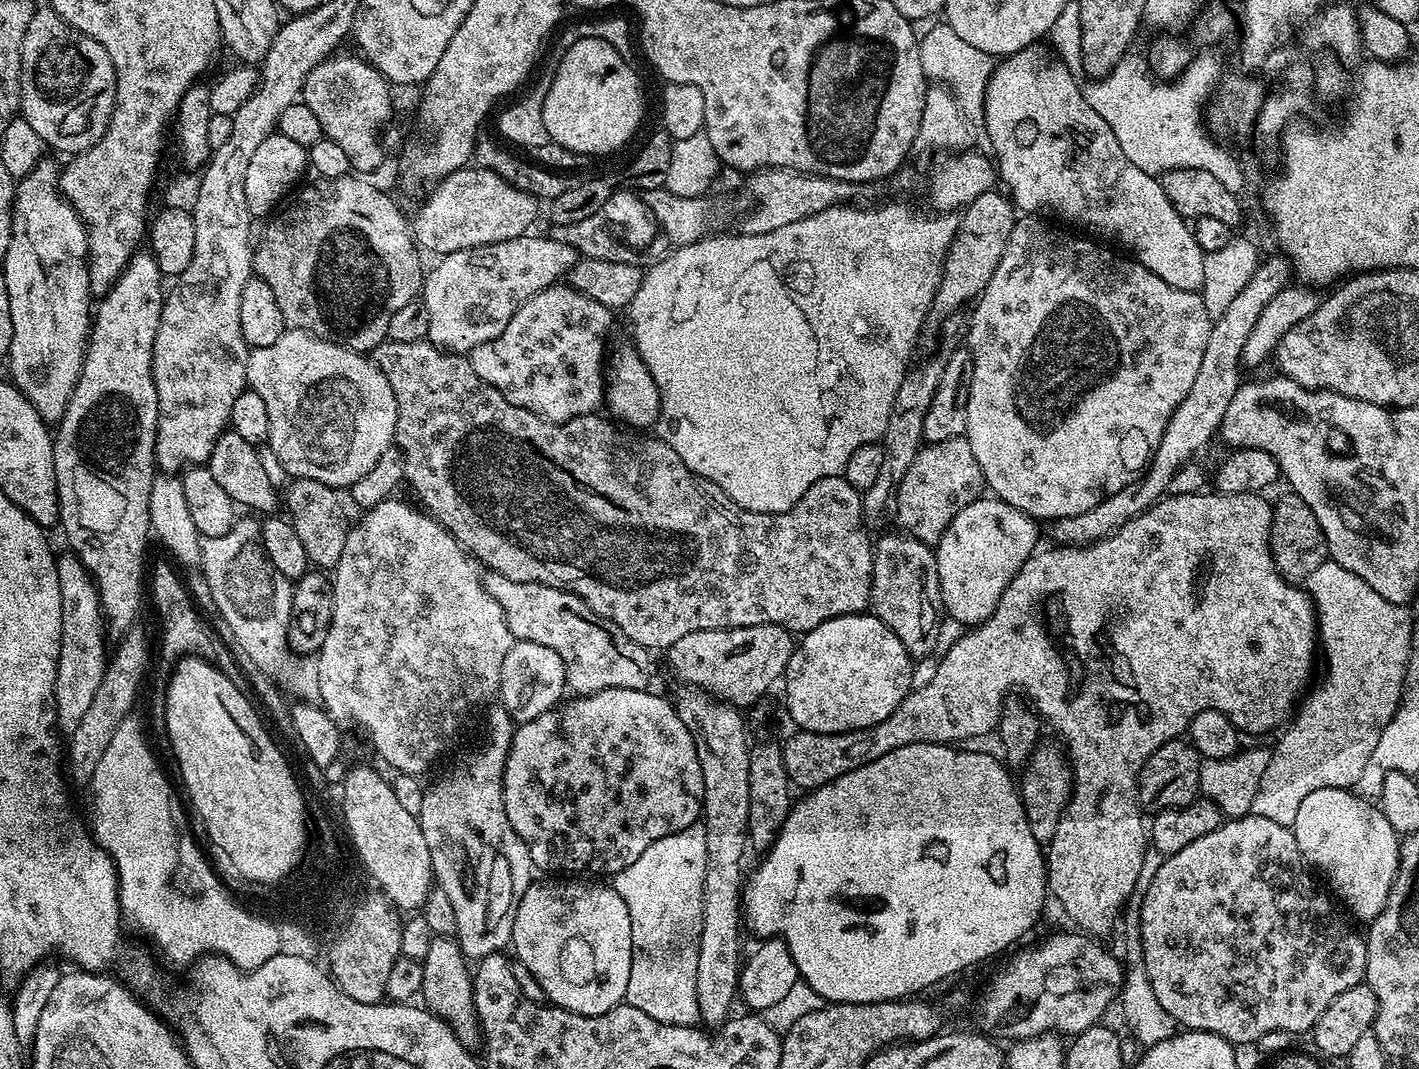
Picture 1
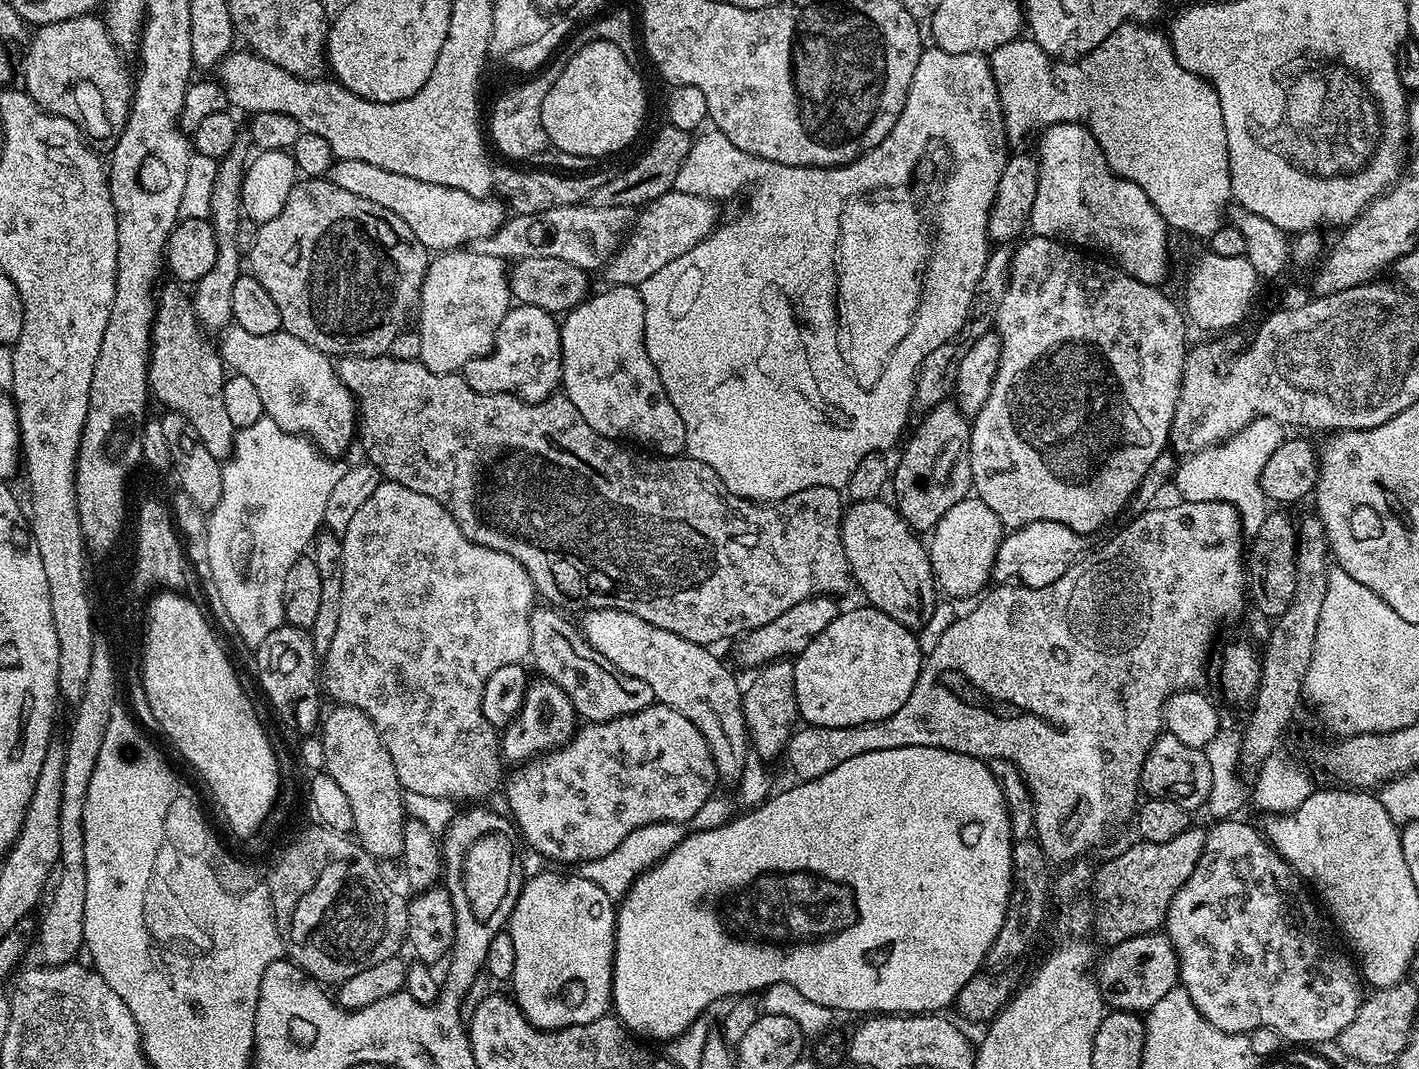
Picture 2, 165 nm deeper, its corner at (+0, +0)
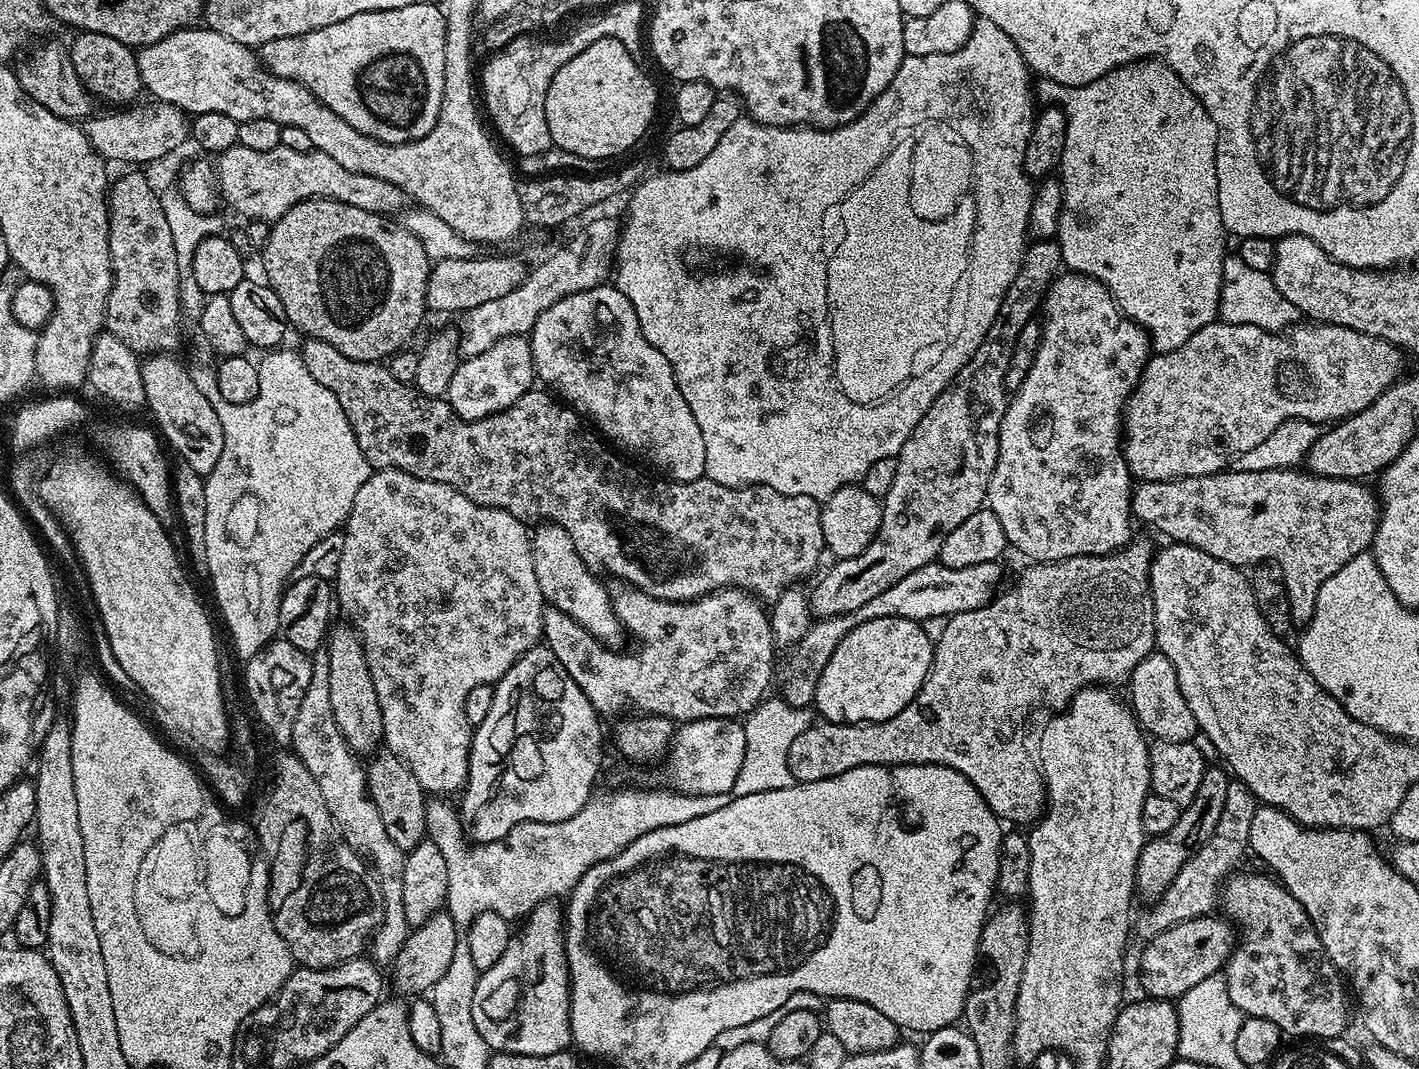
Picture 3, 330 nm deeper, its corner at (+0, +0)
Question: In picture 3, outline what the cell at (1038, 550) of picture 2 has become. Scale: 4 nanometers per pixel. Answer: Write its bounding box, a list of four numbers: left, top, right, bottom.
[778,560,1004,708]

